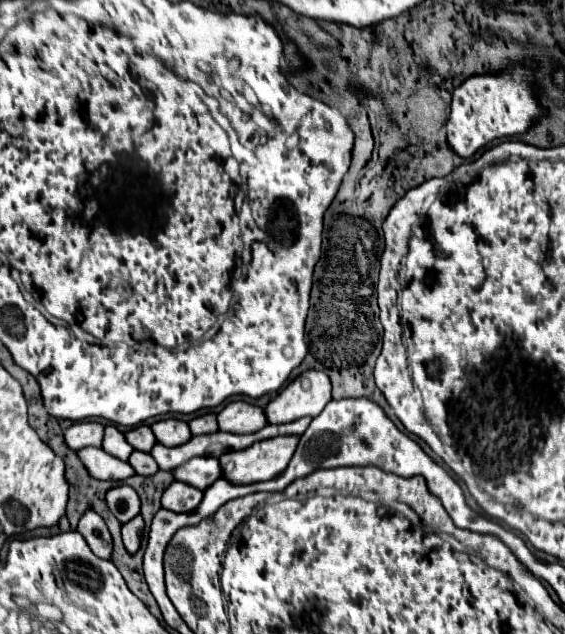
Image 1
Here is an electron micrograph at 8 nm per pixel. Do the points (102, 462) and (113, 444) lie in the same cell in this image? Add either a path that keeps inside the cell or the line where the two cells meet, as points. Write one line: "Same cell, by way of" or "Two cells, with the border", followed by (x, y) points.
Two cells, with the border (102, 447), (107, 453), (109, 453), (109, 455), (112, 455), (113, 457), (120, 459), (121, 461), (128, 462)

